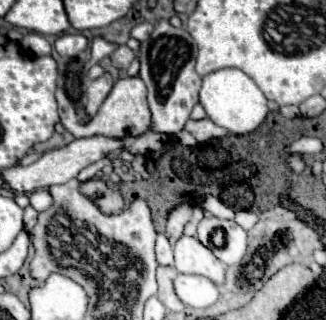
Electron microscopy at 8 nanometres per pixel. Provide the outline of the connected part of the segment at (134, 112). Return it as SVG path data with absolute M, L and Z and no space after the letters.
M124 77L118 79L110 91L110 95L106 97L106 101L102 103L100 111L90 119L90 123L80 125L76 121L76 113L74 107L70 103L70 99L66 97L66 93L62 89L58 89L58 111L60 111L60 123L74 135L74 137L94 137L94 135L104 135L104 137L114 137L114 139L122 139L126 133L134 133L134 137L140 137L142 133L152 131L150 125L150 107L146 101L146 85L142 83L140 77Z

